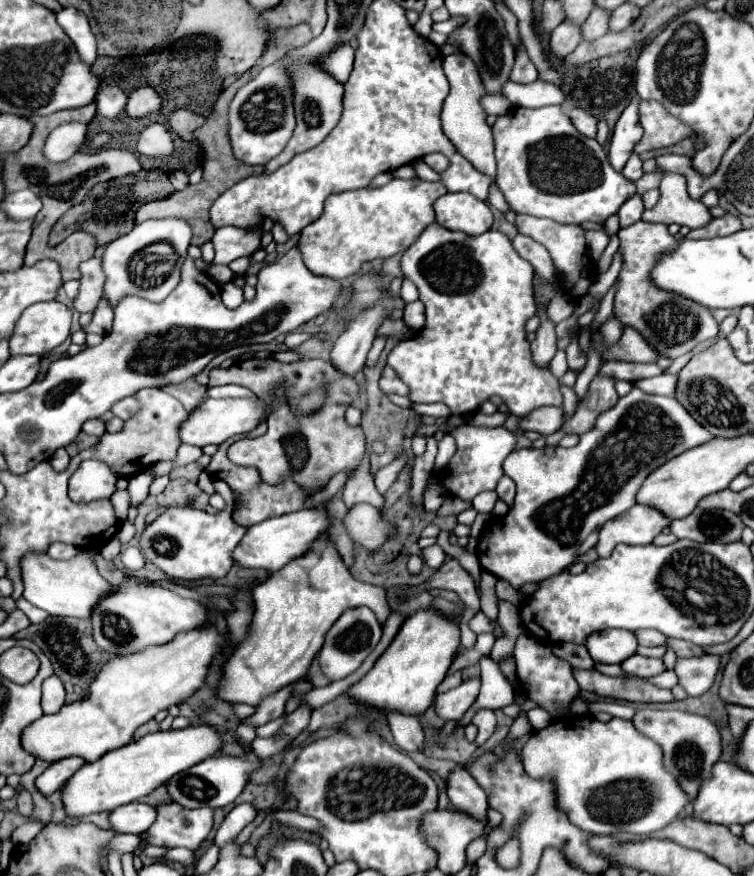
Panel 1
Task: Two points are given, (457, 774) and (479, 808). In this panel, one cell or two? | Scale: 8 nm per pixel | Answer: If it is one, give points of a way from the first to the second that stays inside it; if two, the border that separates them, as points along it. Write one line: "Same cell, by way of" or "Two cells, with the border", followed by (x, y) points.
Same cell, by way of (472, 792)

